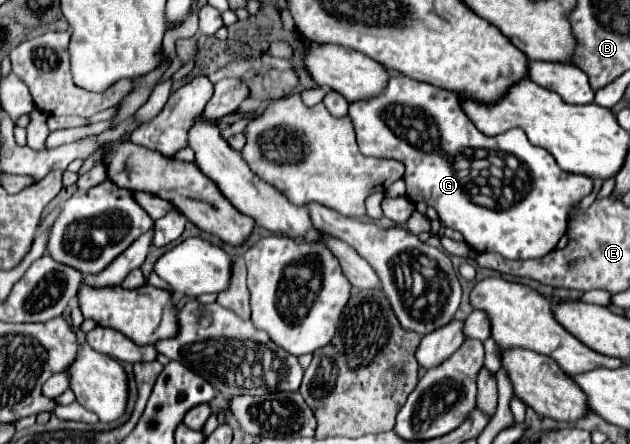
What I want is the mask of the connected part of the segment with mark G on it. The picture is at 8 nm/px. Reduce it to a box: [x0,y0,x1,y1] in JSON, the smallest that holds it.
[349,75,593,259]

